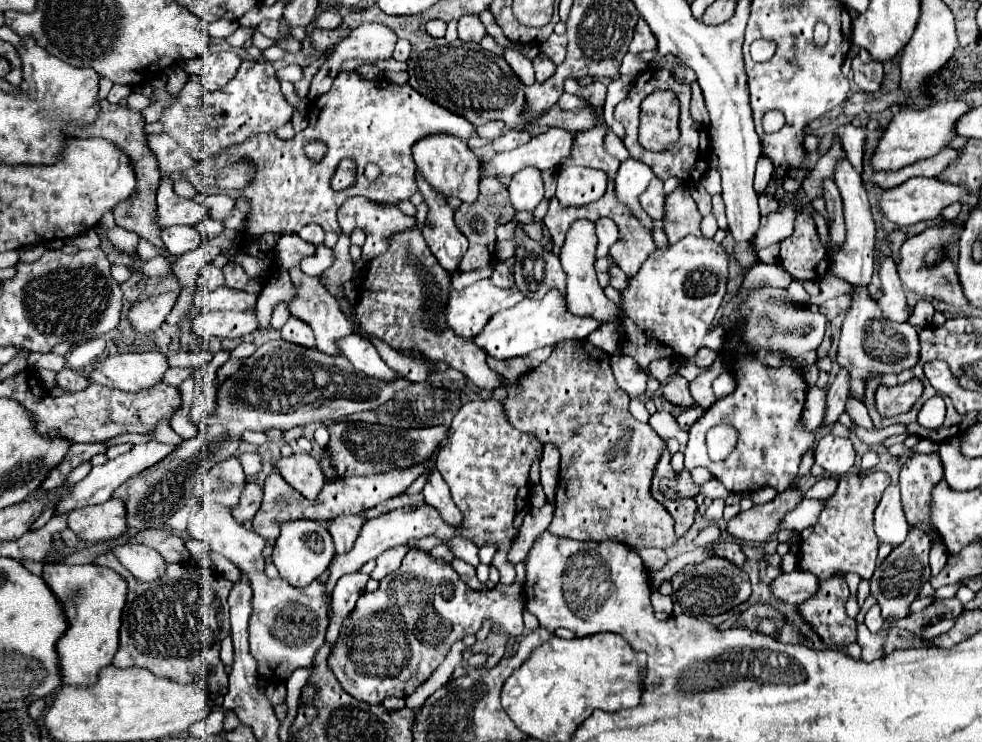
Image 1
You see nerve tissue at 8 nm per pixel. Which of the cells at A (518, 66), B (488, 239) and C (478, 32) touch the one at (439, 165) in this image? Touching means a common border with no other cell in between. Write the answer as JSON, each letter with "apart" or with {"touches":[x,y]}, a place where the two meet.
{"A":"apart","B":{"touches":[478,188]},"C":"apart"}

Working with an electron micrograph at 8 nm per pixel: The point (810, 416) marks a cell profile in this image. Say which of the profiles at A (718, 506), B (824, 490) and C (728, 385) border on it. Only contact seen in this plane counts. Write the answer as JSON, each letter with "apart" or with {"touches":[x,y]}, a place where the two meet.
{"A":"apart","B":"apart","C":"apart"}

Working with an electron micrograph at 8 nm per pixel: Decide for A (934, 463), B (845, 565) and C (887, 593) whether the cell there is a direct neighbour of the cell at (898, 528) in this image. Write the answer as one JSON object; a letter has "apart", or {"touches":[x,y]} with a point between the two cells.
{"A":{"touches":[904,514]},"B":{"touches":[874,515]},"C":{"touches":[905,537]}}

